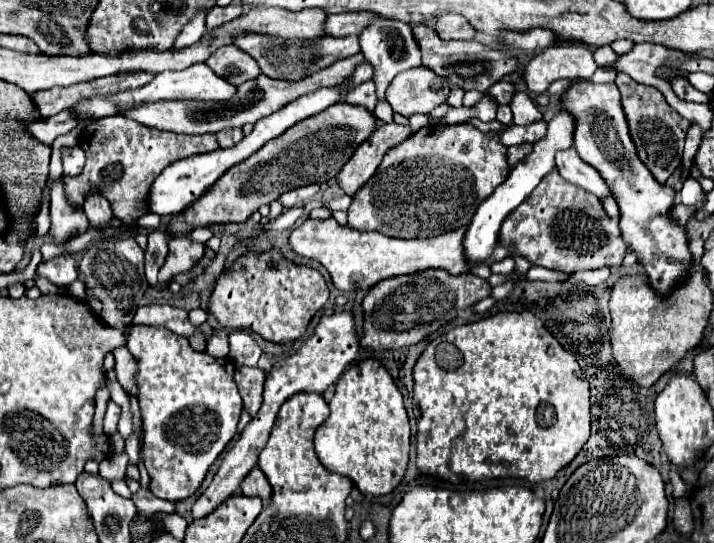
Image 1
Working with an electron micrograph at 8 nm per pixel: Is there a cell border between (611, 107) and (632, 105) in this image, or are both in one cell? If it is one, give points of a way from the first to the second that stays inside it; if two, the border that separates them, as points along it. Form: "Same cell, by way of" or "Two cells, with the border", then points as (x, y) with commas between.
Two cells, with the border (614, 83), (621, 95), (621, 106), (623, 107), (627, 126), (629, 127), (629, 134), (634, 142), (639, 160)

